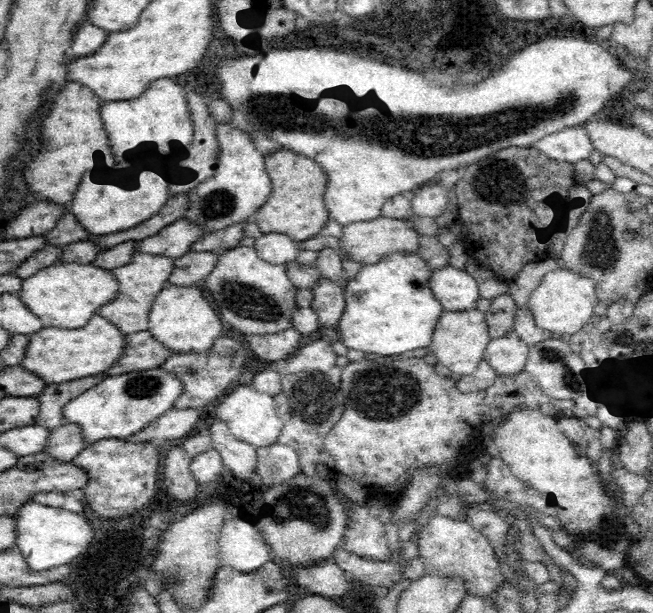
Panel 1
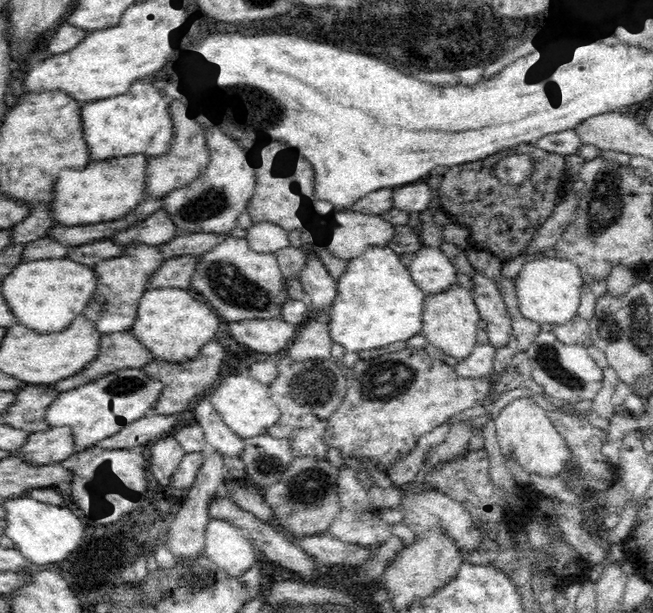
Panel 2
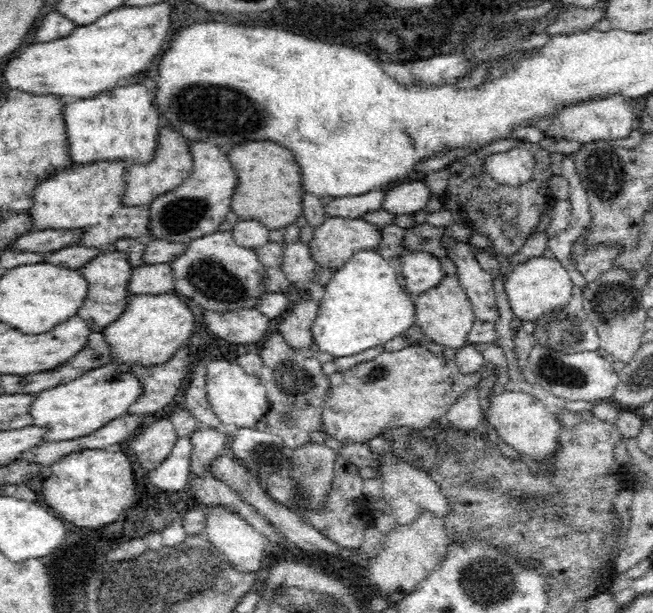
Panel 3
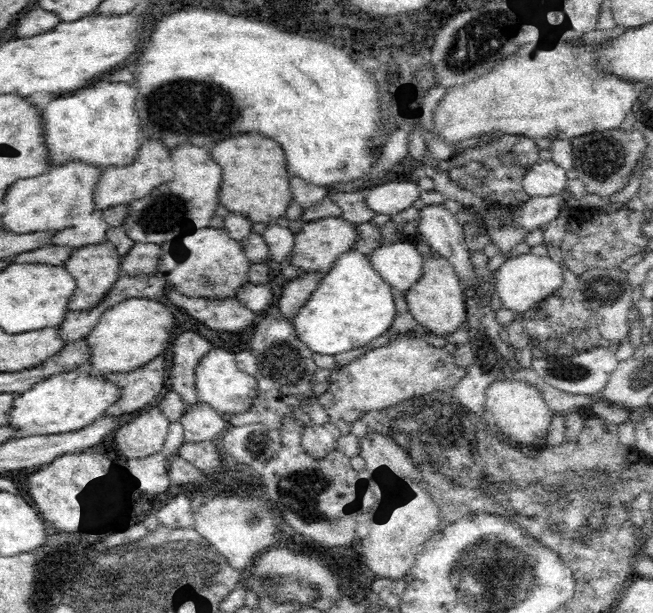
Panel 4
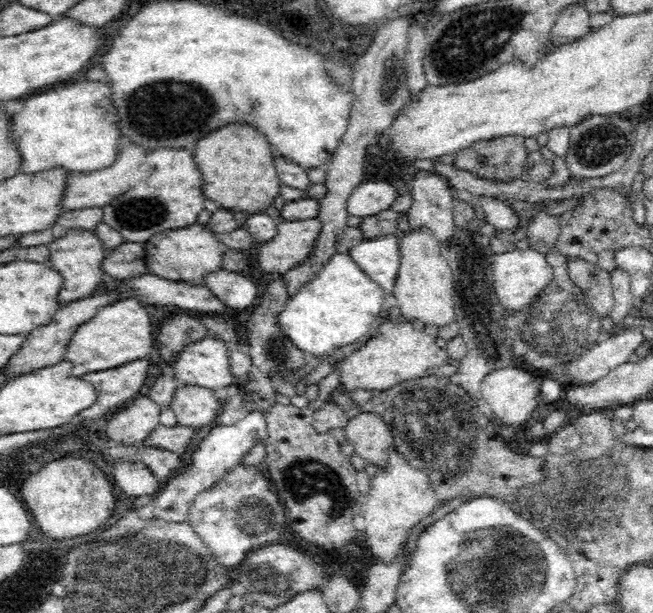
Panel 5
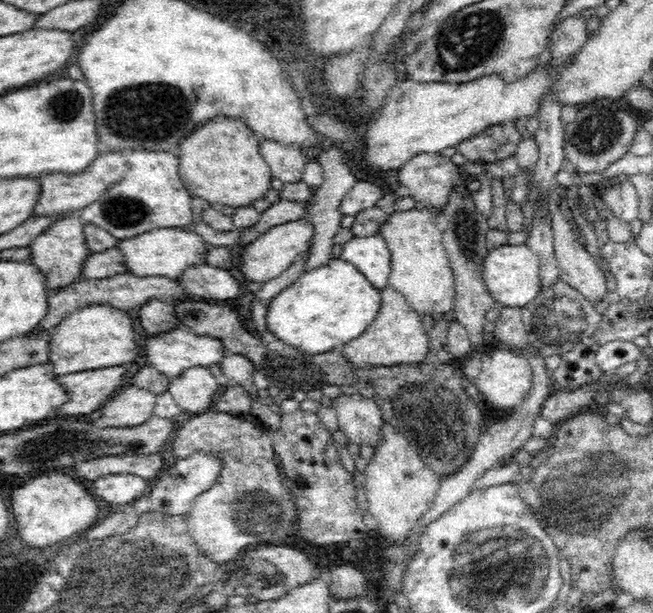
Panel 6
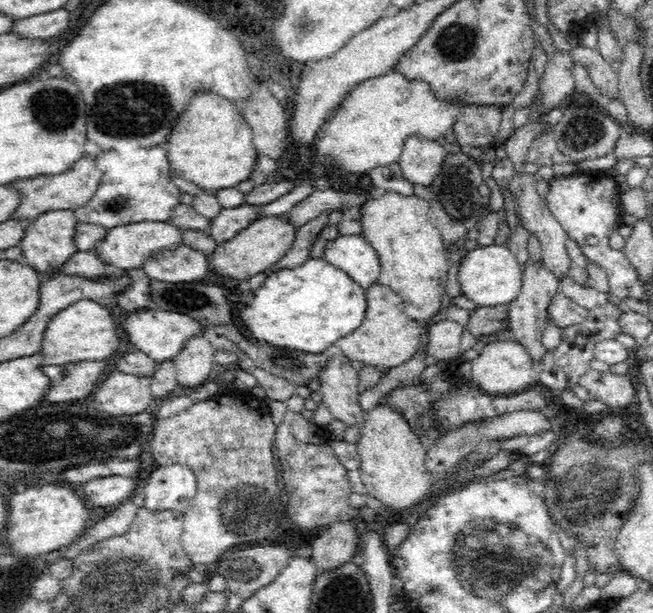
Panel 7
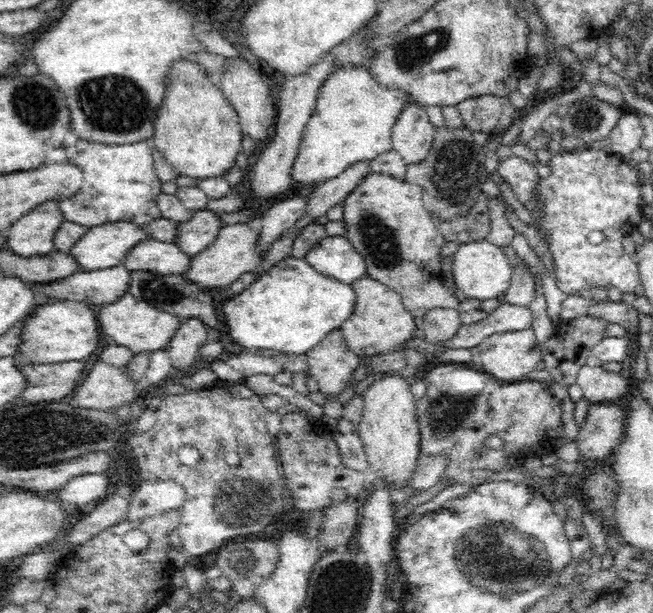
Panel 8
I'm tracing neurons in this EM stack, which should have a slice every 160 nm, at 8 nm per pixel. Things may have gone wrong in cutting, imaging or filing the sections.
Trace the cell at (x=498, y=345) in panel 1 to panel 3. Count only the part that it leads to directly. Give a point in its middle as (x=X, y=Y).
(x=478, y=284)

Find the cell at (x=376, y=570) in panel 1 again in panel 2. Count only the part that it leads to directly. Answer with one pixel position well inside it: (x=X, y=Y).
(x=327, y=551)

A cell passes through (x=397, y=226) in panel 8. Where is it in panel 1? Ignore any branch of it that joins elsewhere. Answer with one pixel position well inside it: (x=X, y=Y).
(x=460, y=338)

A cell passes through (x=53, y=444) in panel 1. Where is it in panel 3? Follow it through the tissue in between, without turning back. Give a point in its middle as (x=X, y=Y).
(x=1, y=448)

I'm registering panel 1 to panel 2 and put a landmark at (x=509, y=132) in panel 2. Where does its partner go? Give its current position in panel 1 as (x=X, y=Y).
(x=508, y=130)

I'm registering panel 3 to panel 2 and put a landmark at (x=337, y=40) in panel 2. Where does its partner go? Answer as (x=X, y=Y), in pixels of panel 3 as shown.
(x=334, y=38)

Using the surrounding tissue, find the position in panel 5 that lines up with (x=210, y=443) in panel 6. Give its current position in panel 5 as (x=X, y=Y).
(x=207, y=442)

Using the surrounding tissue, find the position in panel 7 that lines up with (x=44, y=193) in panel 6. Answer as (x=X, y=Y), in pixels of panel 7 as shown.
(x=47, y=193)

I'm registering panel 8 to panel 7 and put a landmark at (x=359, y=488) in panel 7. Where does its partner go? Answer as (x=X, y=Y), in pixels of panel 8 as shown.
(x=358, y=489)

